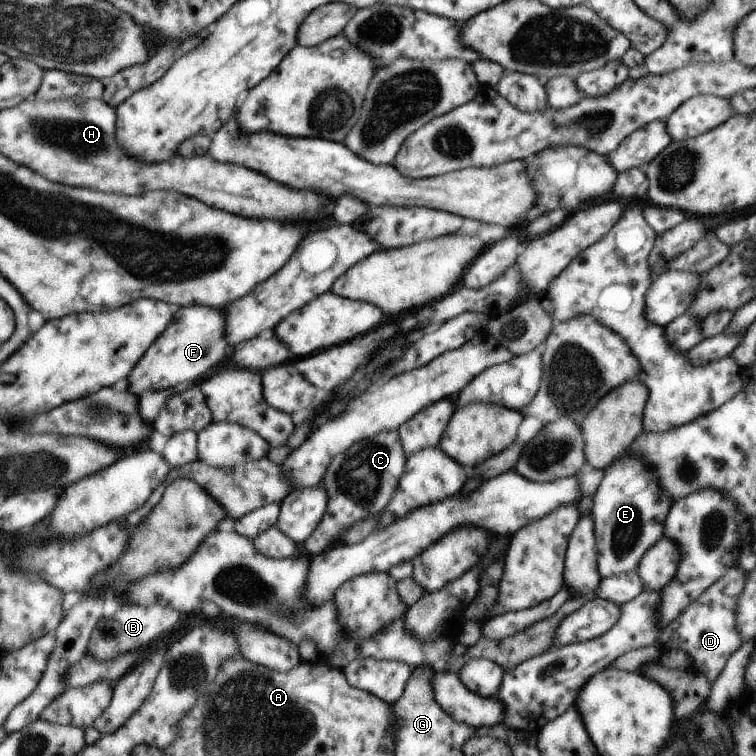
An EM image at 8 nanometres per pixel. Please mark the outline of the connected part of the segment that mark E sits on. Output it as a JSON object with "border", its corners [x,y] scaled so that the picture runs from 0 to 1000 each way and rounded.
{"border":[[[828,598],[799,622],[800,630],[784,657],[780,675],[788,714],[790,753],[795,765],[840,755],[848,738],[878,705],[888,661],[876,648],[874,634],[845,598]]]}

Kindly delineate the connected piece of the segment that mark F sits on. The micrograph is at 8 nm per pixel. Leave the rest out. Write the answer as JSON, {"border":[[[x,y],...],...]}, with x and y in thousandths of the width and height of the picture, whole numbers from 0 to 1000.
{"border":[[[247,403],[230,407],[231,413],[218,437],[193,466],[193,471],[177,487],[168,500],[171,516],[184,525],[194,517],[218,517],[234,508],[263,505],[282,484],[287,484],[300,468],[298,450],[298,413],[288,407],[263,403]]]}

